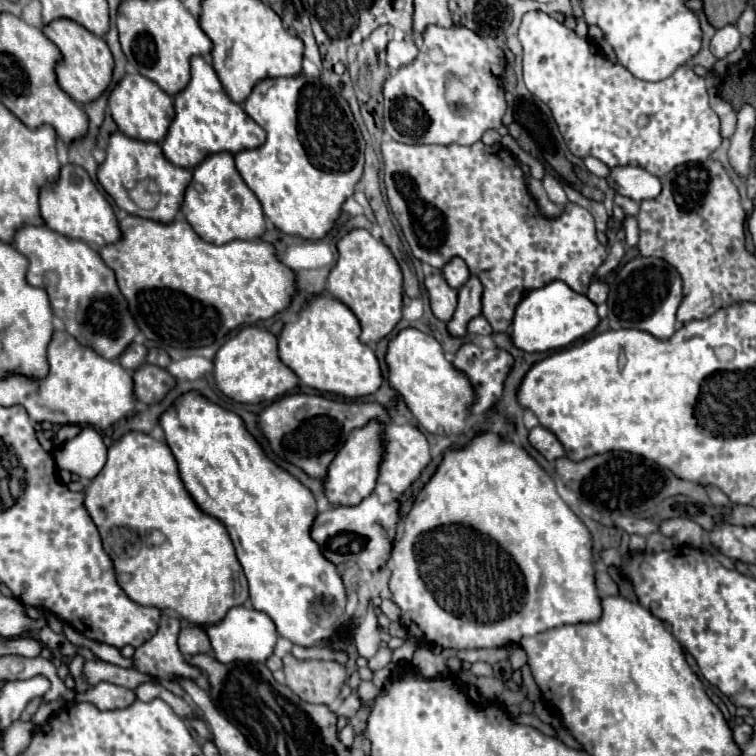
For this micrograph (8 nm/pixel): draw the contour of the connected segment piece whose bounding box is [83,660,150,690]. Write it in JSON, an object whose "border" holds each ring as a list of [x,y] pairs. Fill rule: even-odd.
{"border":[[[100,660],[85,661],[84,676],[89,686],[95,686],[101,681],[112,682],[118,686],[126,686],[126,688],[134,688],[138,686],[138,682],[148,682],[150,676],[138,672],[138,670],[126,670],[114,664],[100,662]]]}

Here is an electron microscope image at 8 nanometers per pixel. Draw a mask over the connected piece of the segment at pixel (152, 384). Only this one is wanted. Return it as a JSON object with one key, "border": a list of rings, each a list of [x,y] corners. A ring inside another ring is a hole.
{"border":[[[144,362],[132,374],[134,380],[134,396],[144,404],[154,404],[164,398],[164,394],[174,386],[174,378],[160,366],[152,366]]]}

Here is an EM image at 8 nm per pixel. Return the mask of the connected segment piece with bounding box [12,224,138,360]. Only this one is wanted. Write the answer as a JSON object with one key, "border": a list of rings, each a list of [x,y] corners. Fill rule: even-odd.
{"border":[[[26,224],[16,230],[12,244],[30,260],[26,272],[28,284],[48,292],[52,310],[64,322],[66,332],[82,346],[90,346],[104,358],[116,360],[134,340],[138,328],[130,312],[126,312],[126,300],[120,296],[114,272],[104,264],[100,254],[86,242],[62,236],[48,226]]]}

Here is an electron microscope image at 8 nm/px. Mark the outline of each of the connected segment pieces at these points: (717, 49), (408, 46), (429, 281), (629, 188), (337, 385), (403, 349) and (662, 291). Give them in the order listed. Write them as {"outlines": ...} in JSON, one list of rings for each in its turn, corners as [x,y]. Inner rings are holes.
{"outlines":[[[[724,26],[724,28],[716,30],[716,34],[712,36],[712,40],[710,40],[710,52],[718,60],[722,60],[722,58],[732,54],[740,46],[740,40],[742,40],[742,34],[738,32],[736,26]]],[[[392,40],[388,44],[386,60],[388,60],[388,66],[392,70],[400,70],[400,68],[412,64],[416,60],[416,56],[418,56],[418,48],[416,48],[414,40],[404,40],[404,42],[394,42]]],[[[440,272],[426,276],[424,286],[428,290],[428,298],[430,298],[430,308],[434,312],[434,316],[442,322],[448,322],[456,310],[456,290],[448,286],[448,282],[444,280],[444,276]]],[[[626,166],[626,168],[614,168],[608,176],[610,186],[636,202],[656,198],[662,190],[662,182],[658,176],[638,168],[638,166]]],[[[318,294],[306,300],[306,306],[298,312],[298,320],[284,324],[278,334],[278,354],[300,378],[300,384],[320,392],[358,398],[376,392],[382,384],[380,364],[370,346],[362,344],[358,336],[360,324],[358,318],[354,318],[354,312],[344,302],[328,294]]],[[[404,328],[394,340],[388,342],[386,366],[390,374],[390,388],[404,400],[414,418],[430,432],[442,426],[444,434],[458,434],[464,428],[464,420],[470,414],[468,408],[474,400],[470,380],[456,370],[442,352],[442,346],[434,336],[428,336],[416,328]]],[[[638,256],[622,266],[608,282],[610,294],[606,300],[608,320],[612,328],[636,328],[650,332],[658,340],[666,340],[676,332],[676,310],[682,302],[680,274],[660,258]]]]}

